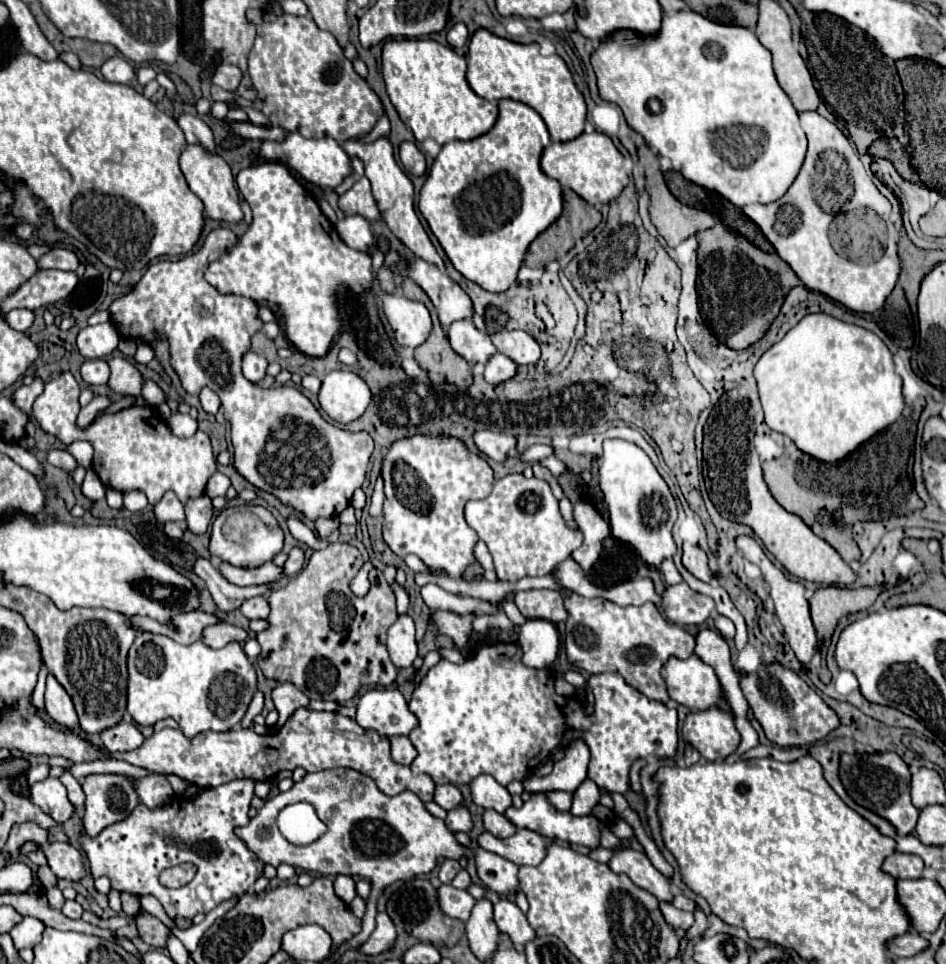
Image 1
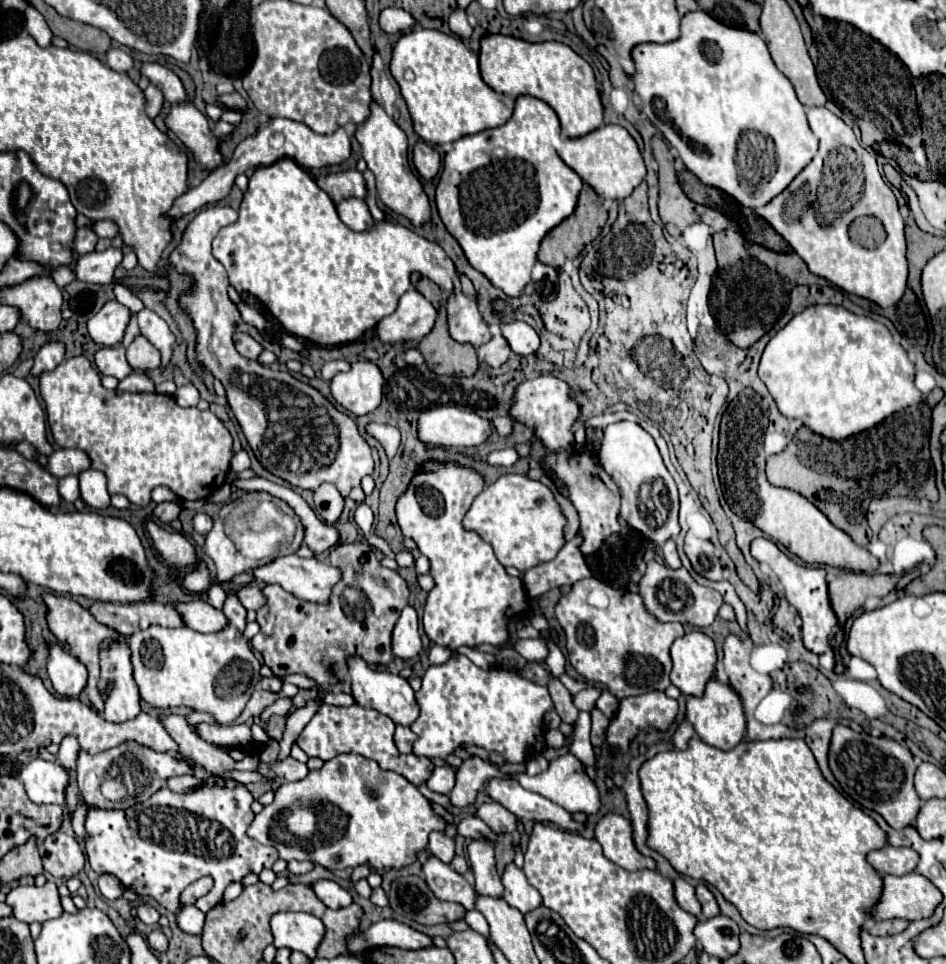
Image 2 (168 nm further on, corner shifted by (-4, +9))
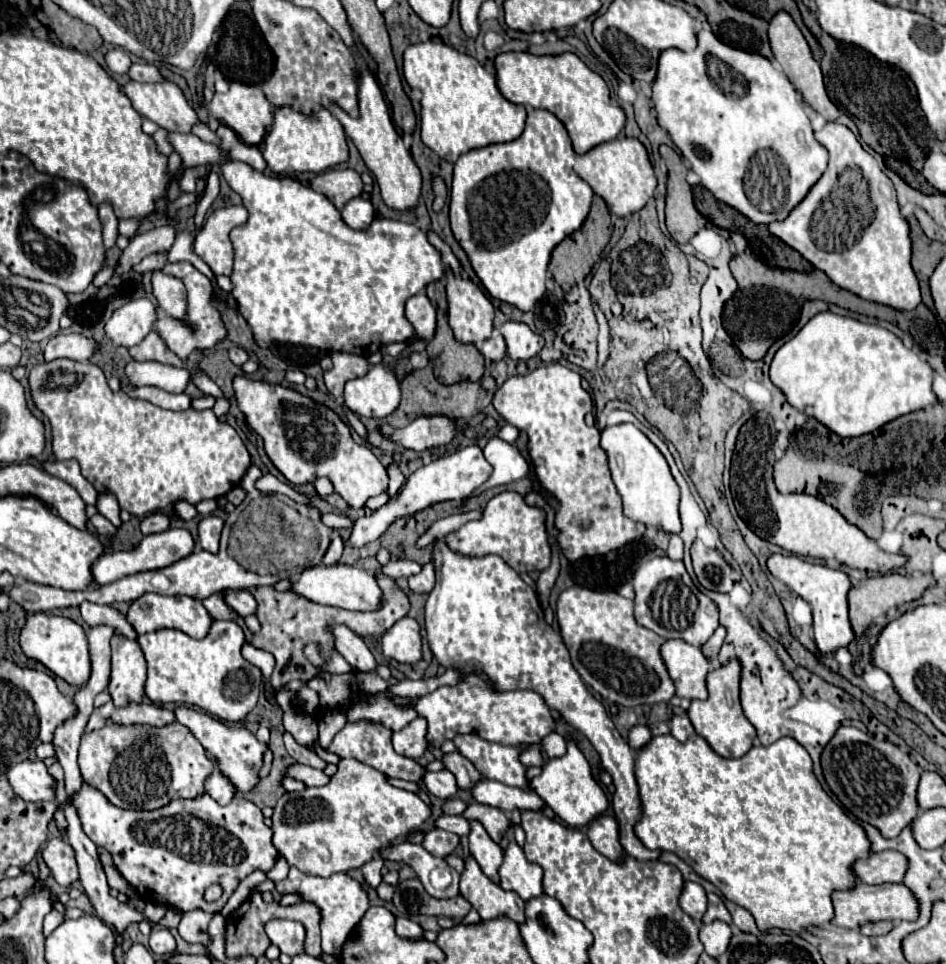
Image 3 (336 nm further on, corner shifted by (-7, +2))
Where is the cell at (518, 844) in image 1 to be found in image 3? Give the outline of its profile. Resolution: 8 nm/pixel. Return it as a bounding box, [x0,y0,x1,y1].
[434,816,470,836]

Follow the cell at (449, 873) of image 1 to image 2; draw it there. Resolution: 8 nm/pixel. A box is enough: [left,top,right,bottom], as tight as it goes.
[429,833,455,863]

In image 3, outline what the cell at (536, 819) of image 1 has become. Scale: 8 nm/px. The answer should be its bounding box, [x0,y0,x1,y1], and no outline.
[470,778,542,812]

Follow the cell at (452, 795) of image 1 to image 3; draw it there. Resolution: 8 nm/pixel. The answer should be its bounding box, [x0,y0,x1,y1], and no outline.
[424,770,456,800]

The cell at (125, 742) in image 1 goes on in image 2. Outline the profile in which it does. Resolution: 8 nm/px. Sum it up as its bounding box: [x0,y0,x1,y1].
[101,645,141,723]

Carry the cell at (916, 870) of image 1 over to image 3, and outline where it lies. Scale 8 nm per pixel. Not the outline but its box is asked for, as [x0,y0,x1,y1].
[852,850,908,884]

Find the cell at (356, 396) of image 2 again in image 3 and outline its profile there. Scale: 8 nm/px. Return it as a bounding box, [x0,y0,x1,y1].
[344,358,400,418]

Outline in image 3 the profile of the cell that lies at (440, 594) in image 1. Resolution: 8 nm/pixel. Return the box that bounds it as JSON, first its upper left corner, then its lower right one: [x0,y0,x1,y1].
[408,562,436,594]

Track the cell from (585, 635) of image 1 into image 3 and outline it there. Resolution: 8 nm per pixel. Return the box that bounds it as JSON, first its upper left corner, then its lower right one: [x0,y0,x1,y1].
[556,586,674,708]

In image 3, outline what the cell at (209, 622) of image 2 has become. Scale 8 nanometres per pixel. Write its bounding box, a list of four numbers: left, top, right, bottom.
[126,594,212,638]

